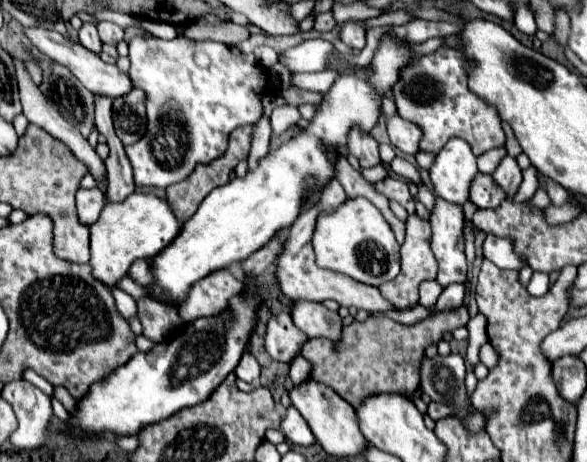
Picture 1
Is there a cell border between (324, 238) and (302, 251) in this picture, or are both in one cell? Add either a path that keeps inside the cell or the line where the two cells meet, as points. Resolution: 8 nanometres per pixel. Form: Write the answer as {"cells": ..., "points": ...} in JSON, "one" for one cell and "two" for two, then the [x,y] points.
{"cells":"two","points":[[348,199],[333,212],[319,215],[312,238],[312,246],[316,255],[316,264],[321,269],[342,273],[355,281],[359,281]]}

